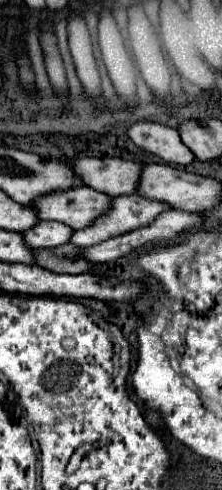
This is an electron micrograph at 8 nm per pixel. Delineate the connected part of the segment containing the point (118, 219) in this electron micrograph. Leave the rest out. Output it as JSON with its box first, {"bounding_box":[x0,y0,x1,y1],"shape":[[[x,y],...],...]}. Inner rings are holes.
{"bounding_box":[71,193,171,247],"shape":[[[137,193],[133,195],[121,195],[113,199],[113,211],[109,215],[103,215],[101,221],[93,223],[93,227],[81,229],[73,233],[71,243],[79,247],[91,247],[97,243],[103,243],[111,237],[125,235],[129,231],[135,231],[137,227],[147,227],[165,211],[171,211],[169,203],[153,201],[147,197],[141,197]]]}

